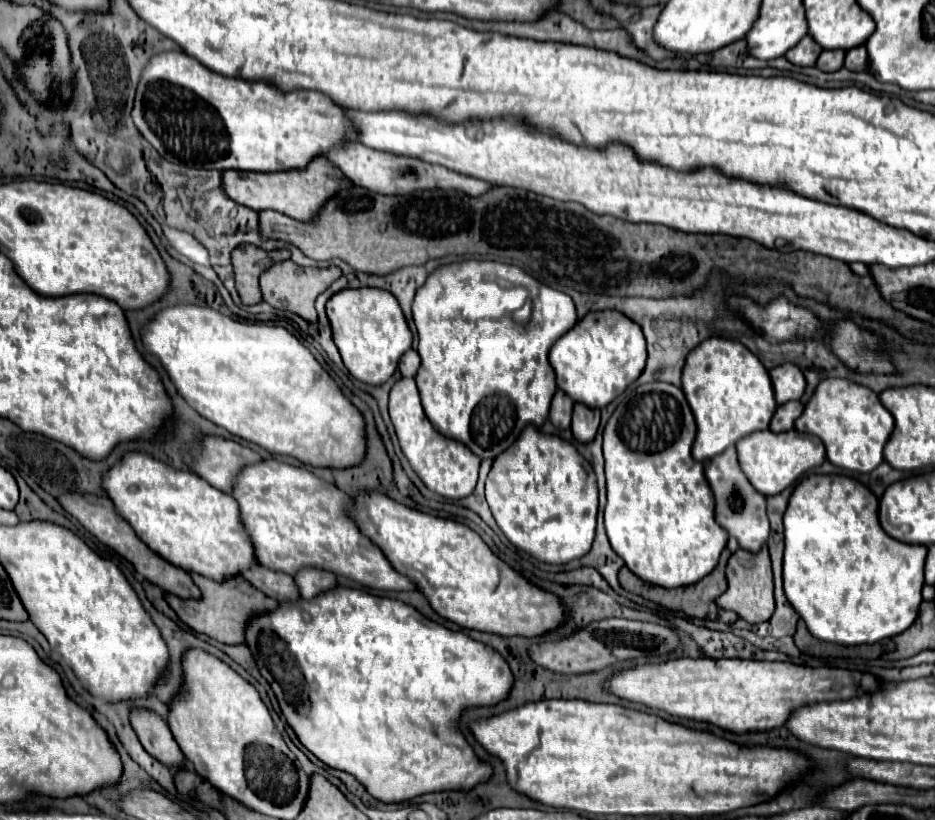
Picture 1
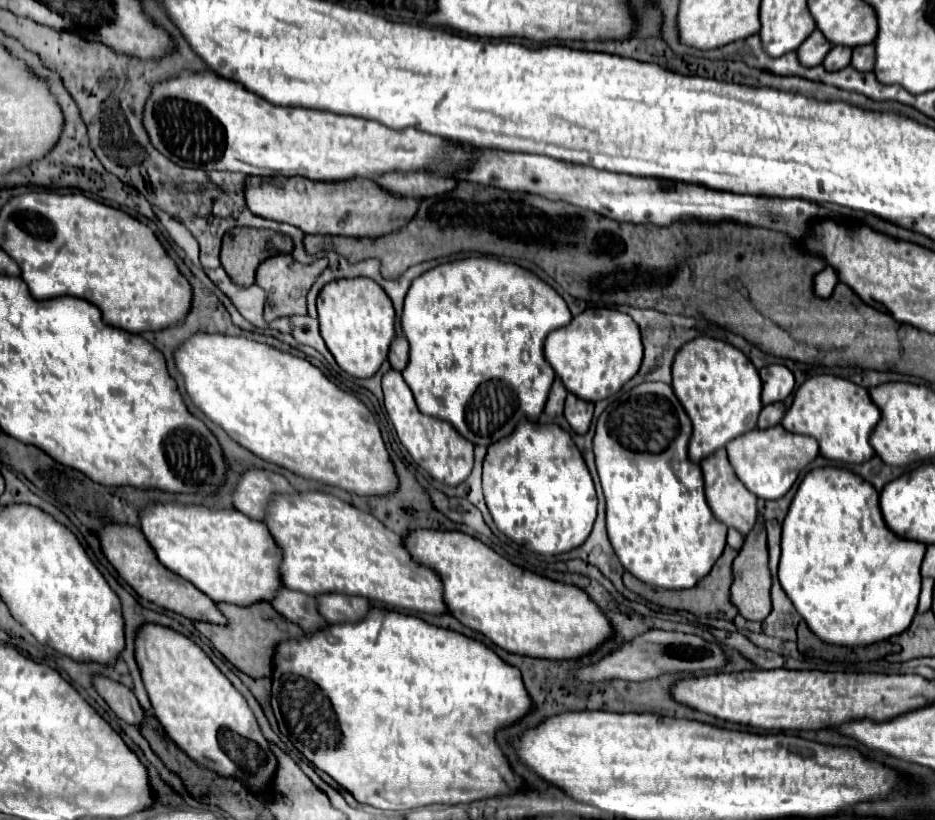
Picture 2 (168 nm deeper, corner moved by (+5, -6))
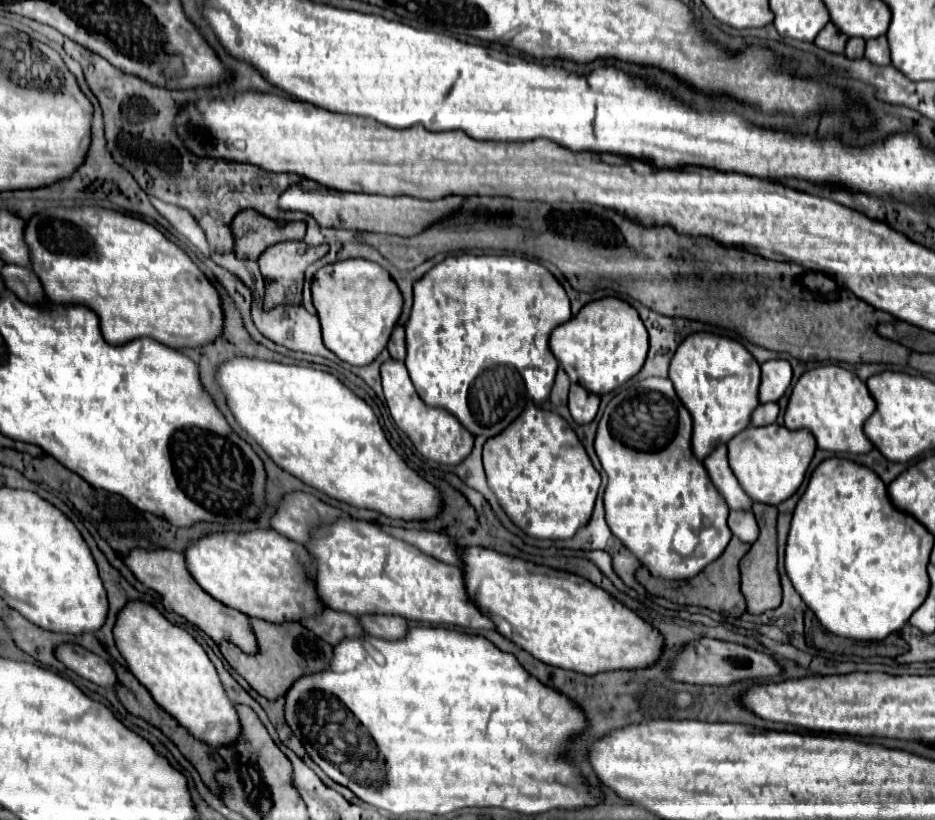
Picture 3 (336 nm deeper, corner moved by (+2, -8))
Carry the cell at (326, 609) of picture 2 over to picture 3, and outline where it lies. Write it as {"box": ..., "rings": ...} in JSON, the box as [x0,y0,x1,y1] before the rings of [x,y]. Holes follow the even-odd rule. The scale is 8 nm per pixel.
{"box":[360,616,408,640],"rings":[[[362,616],[360,624],[370,636],[382,640],[400,640],[408,632],[408,620],[400,616]]]}

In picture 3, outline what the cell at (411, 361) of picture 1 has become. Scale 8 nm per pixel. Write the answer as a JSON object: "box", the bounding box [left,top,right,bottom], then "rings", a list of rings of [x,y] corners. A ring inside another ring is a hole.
{"box":[388,326,406,360],"rings":[[[396,326],[390,340],[388,340],[388,352],[396,360],[404,360],[406,356],[406,344],[404,344],[404,326]]]}

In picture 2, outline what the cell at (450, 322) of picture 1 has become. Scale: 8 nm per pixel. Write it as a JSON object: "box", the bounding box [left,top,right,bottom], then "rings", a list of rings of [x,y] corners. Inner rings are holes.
{"box":[401,258,571,446],"rings":[[[465,258],[417,276],[407,296],[401,326],[409,340],[409,364],[403,378],[409,384],[417,408],[433,418],[449,422],[475,446],[493,444],[519,424],[521,418],[537,420],[545,408],[555,372],[543,356],[545,338],[571,322],[565,300],[529,270],[495,258]]]}

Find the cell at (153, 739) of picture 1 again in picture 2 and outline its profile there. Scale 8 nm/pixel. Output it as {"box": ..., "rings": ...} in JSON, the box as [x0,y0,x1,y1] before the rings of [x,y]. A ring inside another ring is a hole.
{"box":[93,678,145,728],"rings":[[[95,678],[93,684],[119,720],[133,724],[135,728],[139,728],[143,724],[145,710],[141,708],[139,700],[135,698],[135,694],[129,688],[125,688],[123,684],[111,682],[107,678]]]}

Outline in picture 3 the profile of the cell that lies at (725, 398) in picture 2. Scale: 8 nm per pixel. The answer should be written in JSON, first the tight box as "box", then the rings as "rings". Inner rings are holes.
{"box":[668,332,760,460],"rings":[[[708,332],[686,336],[672,356],[668,378],[694,418],[692,450],[700,460],[704,460],[718,444],[726,444],[742,432],[750,424],[752,410],[760,404],[760,364],[738,340],[728,336]]]}

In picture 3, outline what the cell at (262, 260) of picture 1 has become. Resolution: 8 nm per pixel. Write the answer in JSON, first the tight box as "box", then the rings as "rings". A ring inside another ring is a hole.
{"box":[232,210,306,260],"rings":[[[242,210],[232,222],[236,238],[236,256],[256,260],[268,246],[284,240],[302,240],[306,222],[278,222],[256,210]]]}

